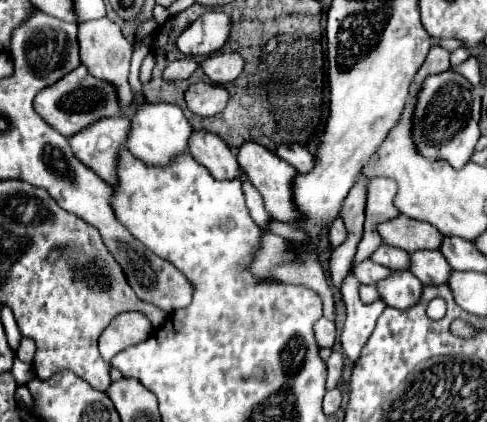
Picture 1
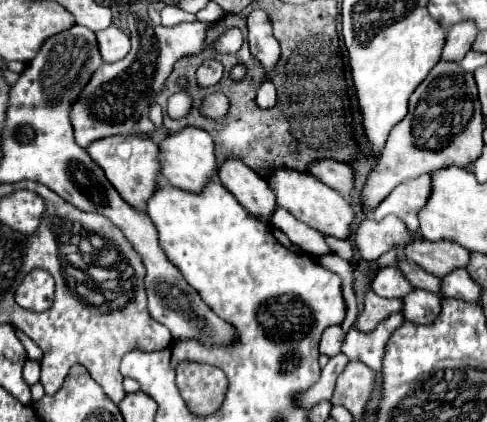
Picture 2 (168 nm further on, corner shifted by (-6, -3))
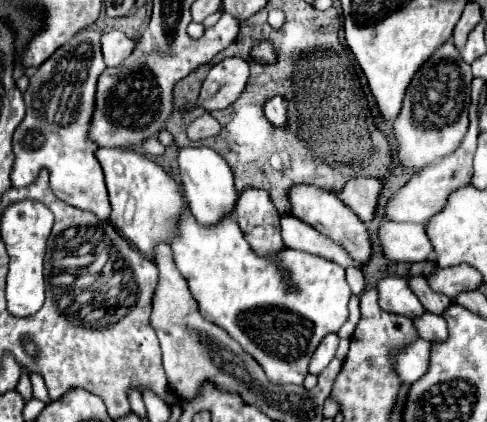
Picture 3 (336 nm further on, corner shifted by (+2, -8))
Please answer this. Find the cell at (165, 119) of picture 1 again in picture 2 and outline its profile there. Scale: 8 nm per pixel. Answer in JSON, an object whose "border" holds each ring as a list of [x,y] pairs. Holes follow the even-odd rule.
{"border":[[[186,127],[180,133],[164,139],[160,145],[160,159],[162,159],[162,177],[170,185],[174,185],[182,191],[200,193],[210,181],[216,179],[216,173],[218,173],[214,141],[206,131],[196,129],[196,127]]]}

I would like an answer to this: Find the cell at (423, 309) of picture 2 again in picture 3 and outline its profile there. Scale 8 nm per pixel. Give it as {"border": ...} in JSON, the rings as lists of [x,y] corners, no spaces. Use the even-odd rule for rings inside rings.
{"border":[[[424,312],[422,316],[414,318],[412,322],[414,322],[414,328],[416,328],[418,336],[424,338],[424,340],[428,340],[428,342],[440,342],[440,340],[444,340],[444,336],[448,336],[446,322],[438,314]]]}

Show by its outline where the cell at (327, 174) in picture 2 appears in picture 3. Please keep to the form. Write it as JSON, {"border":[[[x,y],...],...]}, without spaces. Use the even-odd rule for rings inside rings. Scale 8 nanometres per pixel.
{"border":[[[356,176],[350,178],[338,192],[338,198],[356,214],[360,220],[370,220],[374,216],[376,200],[380,194],[380,182],[376,178]]]}

